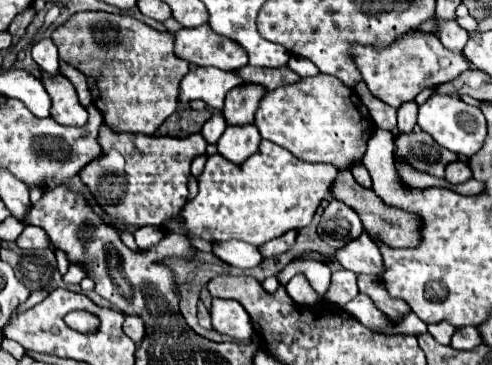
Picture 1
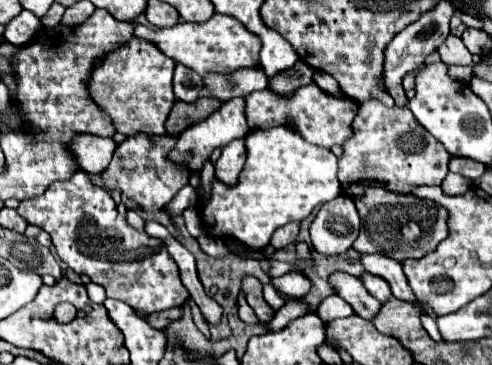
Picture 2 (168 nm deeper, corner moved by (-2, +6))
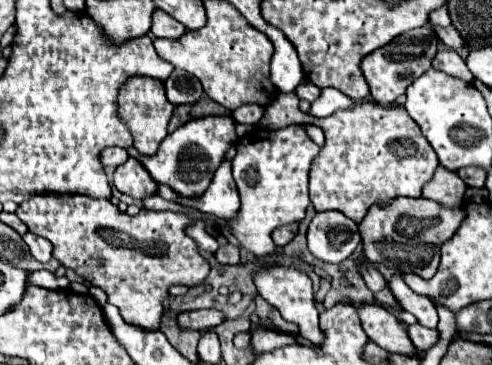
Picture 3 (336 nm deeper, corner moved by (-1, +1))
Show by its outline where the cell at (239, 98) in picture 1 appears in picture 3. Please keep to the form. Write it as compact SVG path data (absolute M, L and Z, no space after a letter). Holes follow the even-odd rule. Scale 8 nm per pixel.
M231 115L203 117L185 123L183 127L179 127L179 131L167 135L167 139L163 139L159 151L151 159L139 155L135 147L129 147L127 153L131 157L137 157L141 163L145 163L145 169L151 173L151 177L155 177L157 183L169 185L173 191L181 193L183 197L193 197L193 195L201 195L209 187L215 169L221 165L225 153L235 145L237 139L239 137Z

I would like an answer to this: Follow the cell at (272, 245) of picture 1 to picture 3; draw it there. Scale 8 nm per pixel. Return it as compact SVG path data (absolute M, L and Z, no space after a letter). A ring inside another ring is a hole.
M295 223L283 225L283 227L277 227L277 231L273 233L273 241L275 241L277 247L285 247L295 235L297 235L297 225Z

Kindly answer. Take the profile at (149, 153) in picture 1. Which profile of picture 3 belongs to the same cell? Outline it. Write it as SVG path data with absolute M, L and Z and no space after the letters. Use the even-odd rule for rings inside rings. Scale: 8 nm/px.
M129 157L123 165L119 165L115 169L113 183L121 193L125 193L137 201L157 195L155 179L149 175L149 171L143 167L143 163L135 157Z

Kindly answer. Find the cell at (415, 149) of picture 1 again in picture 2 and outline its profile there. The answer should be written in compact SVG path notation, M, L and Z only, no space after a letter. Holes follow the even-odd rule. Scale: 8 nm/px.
M360 102L360 110L352 120L352 138L344 142L342 156L338 158L338 182L342 192L350 198L358 198L360 192L350 192L348 186L382 184L386 190L410 194L416 186L440 186L448 174L450 154L412 118L412 112L404 106L384 106L382 102Z

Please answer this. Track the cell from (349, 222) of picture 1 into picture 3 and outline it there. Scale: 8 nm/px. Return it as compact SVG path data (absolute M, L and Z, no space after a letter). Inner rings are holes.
M321 211L307 231L309 251L325 263L343 263L361 243L357 223L341 211Z

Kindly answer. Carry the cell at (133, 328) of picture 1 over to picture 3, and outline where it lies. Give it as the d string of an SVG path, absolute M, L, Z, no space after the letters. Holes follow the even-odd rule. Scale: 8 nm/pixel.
M201 309L201 311L183 311L177 315L177 323L181 329L213 329L223 323L223 313L217 309Z

